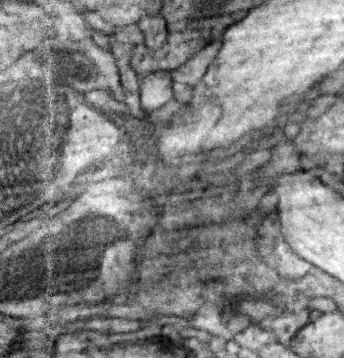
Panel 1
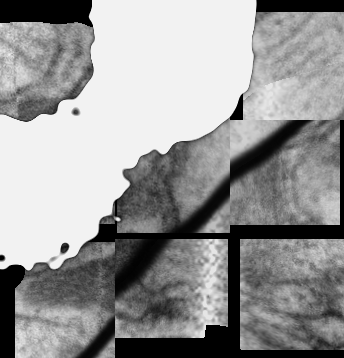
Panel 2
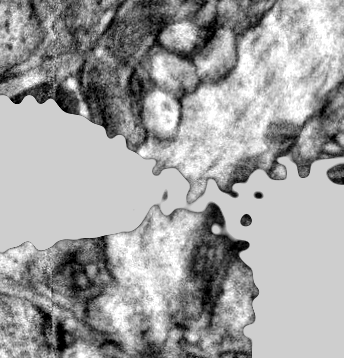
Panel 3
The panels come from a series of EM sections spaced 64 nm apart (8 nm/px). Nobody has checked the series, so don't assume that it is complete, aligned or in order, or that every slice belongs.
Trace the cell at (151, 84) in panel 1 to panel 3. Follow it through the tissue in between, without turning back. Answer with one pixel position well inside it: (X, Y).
(161, 120)

